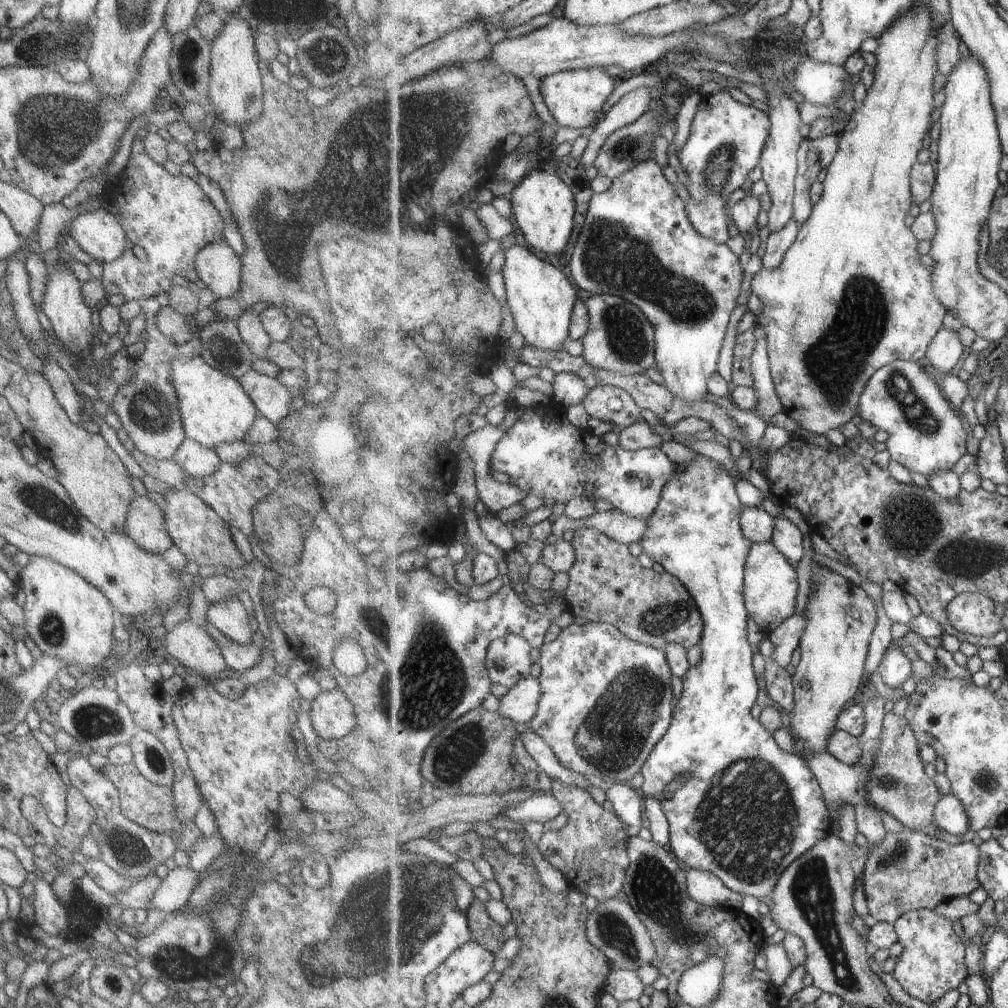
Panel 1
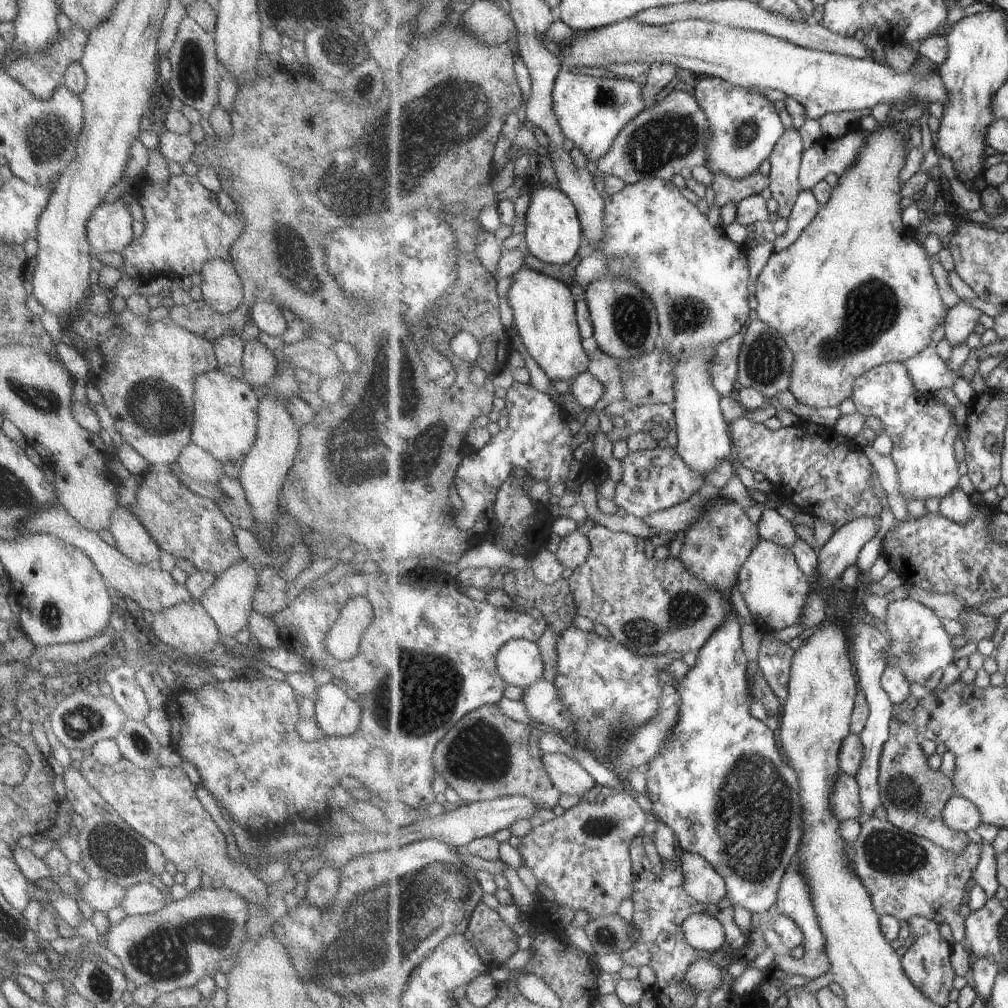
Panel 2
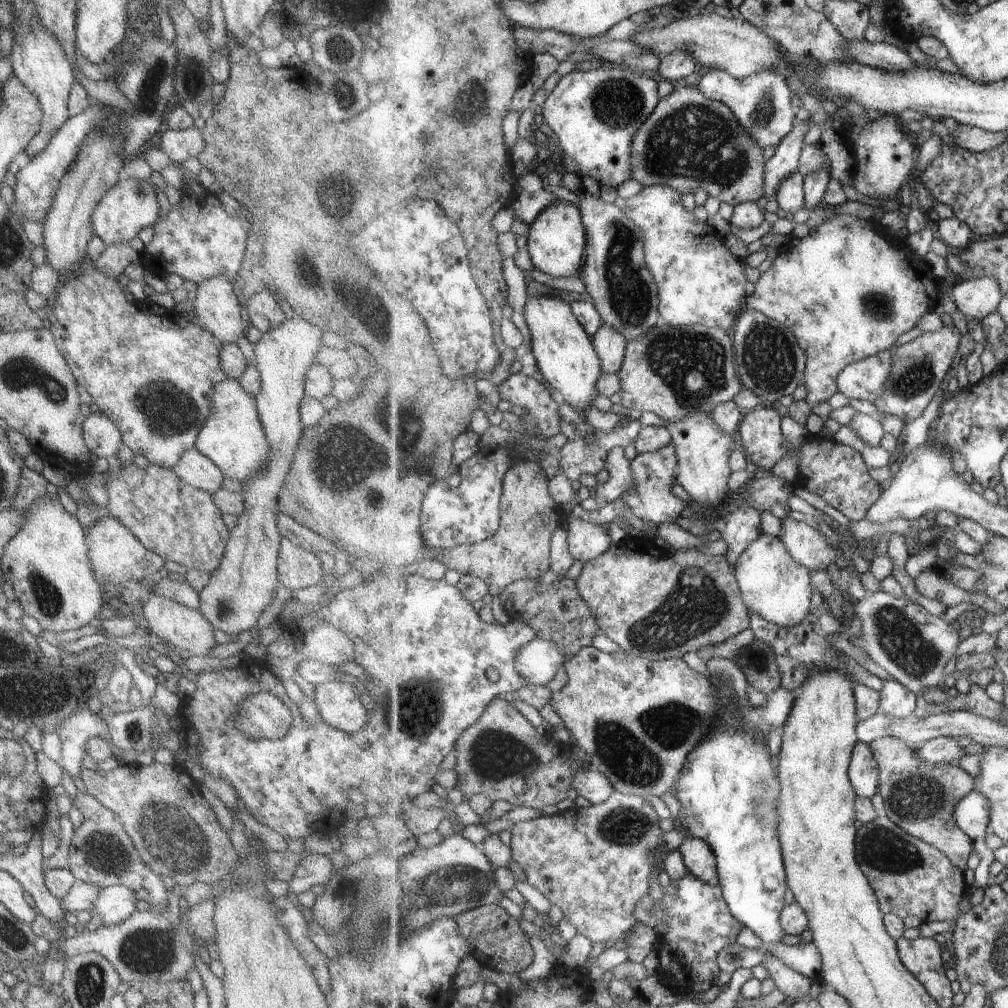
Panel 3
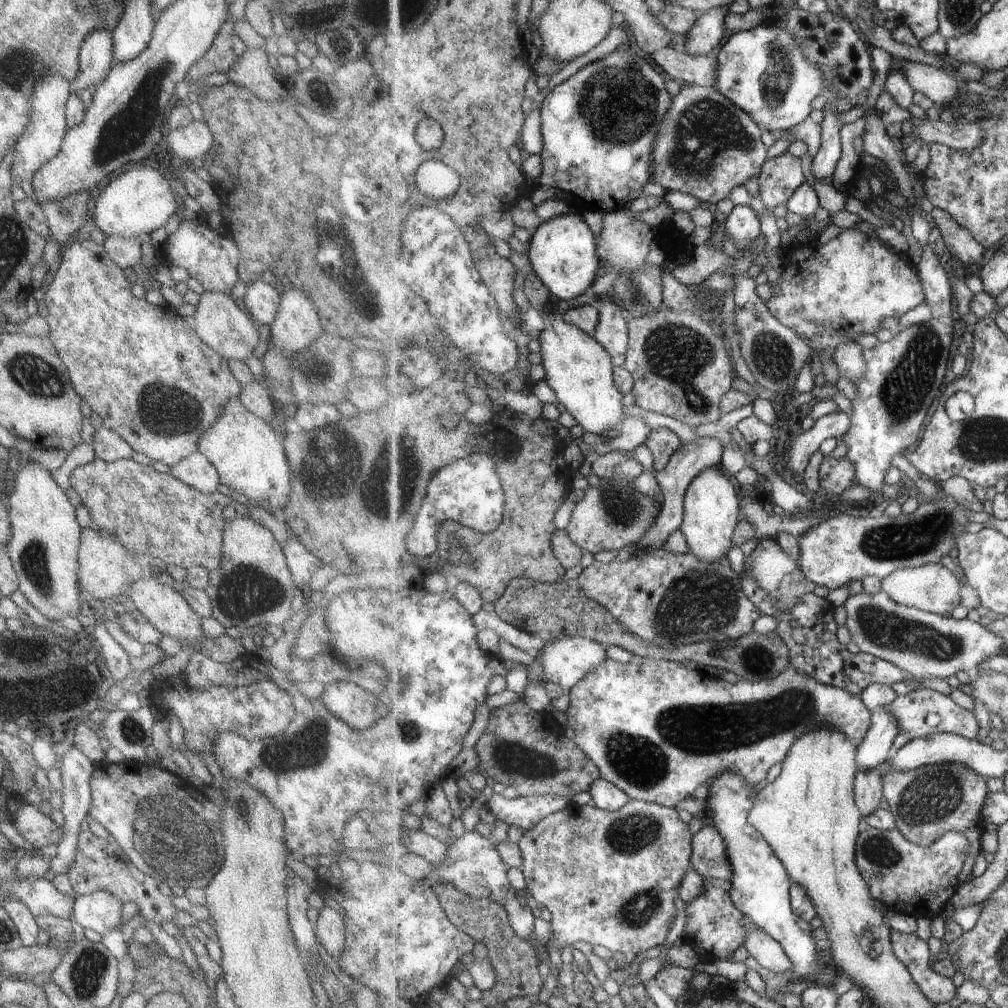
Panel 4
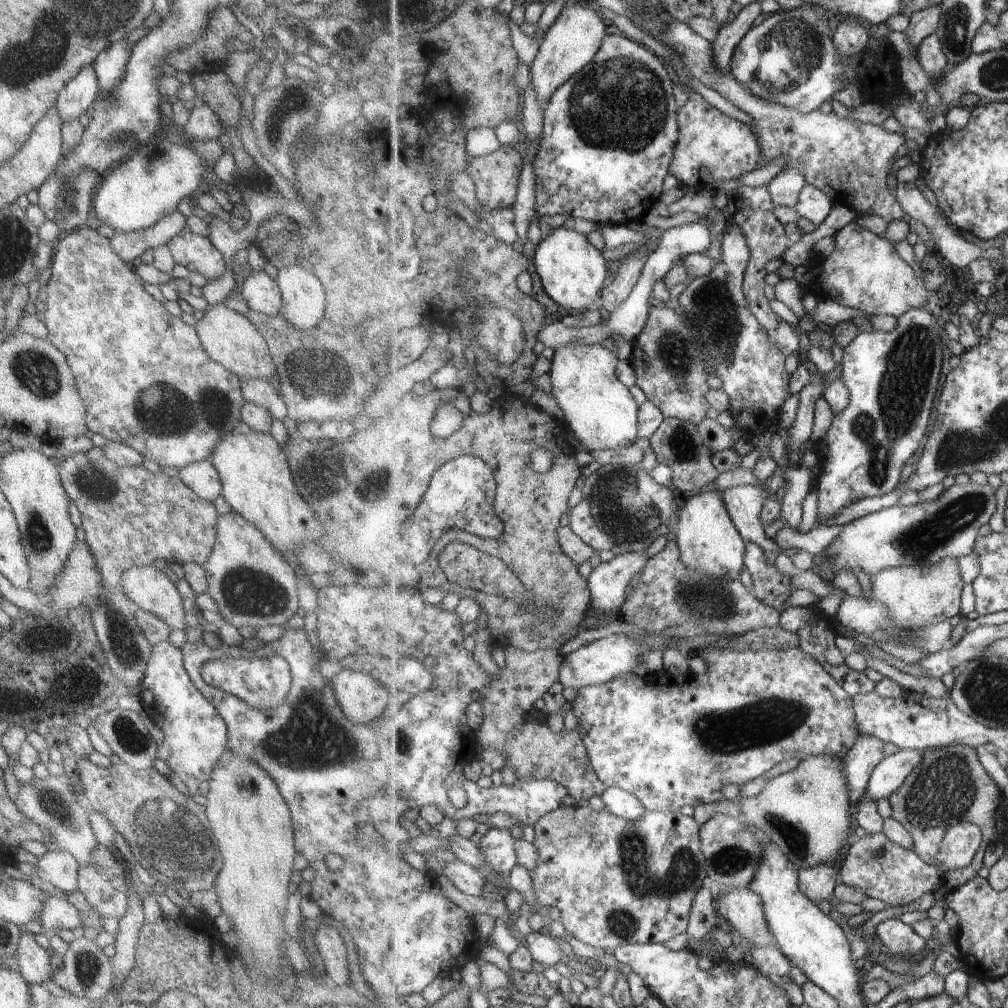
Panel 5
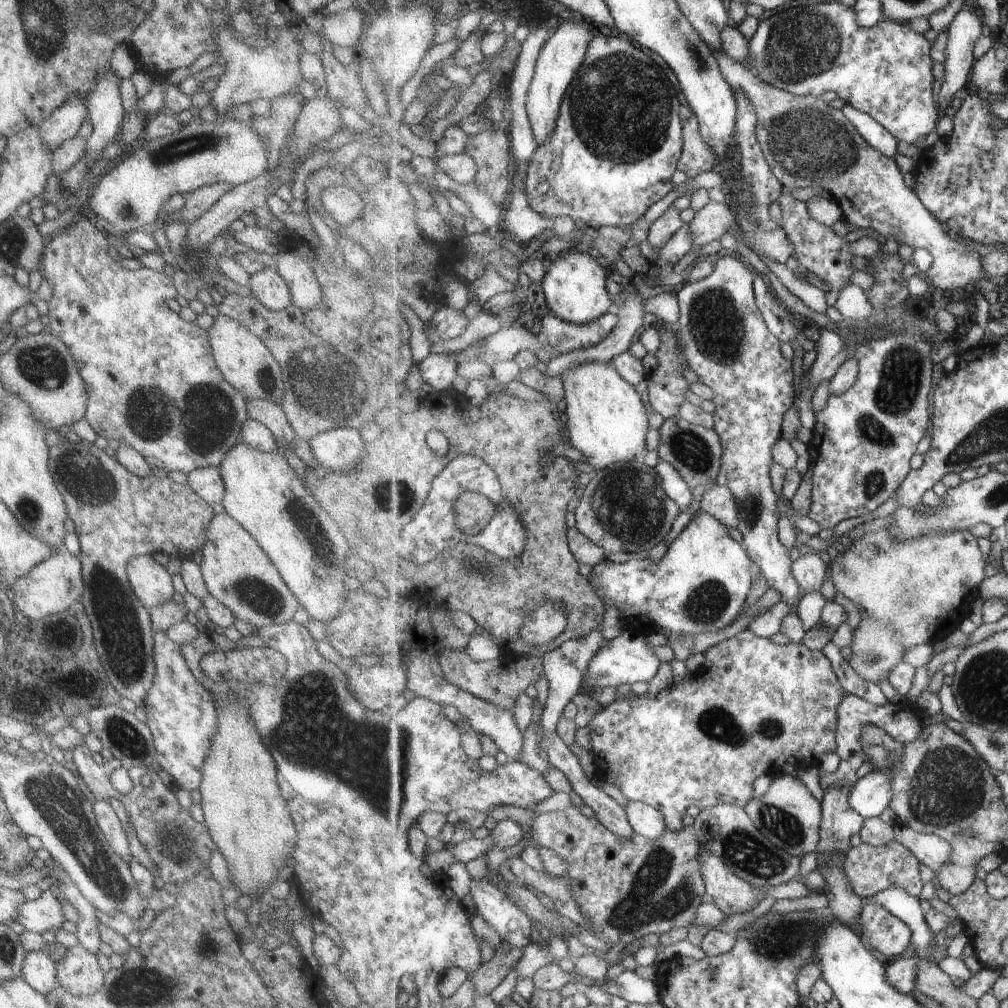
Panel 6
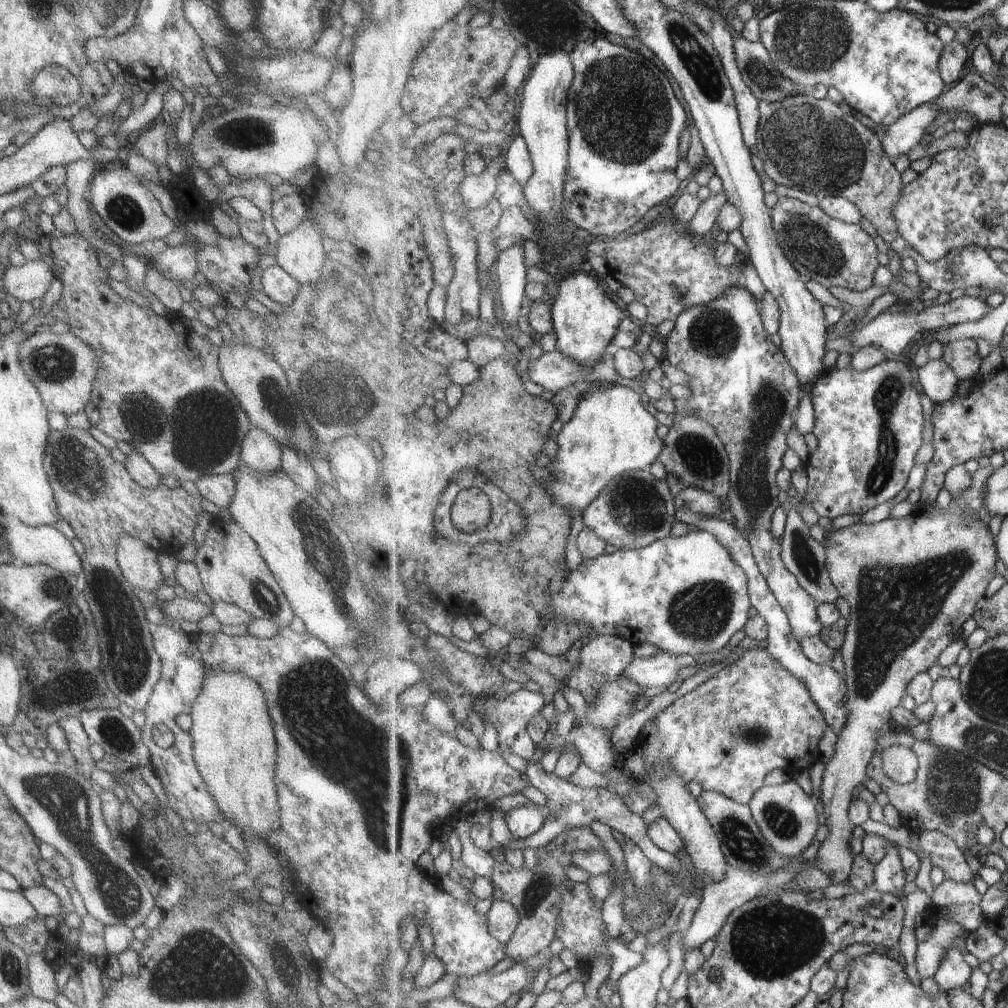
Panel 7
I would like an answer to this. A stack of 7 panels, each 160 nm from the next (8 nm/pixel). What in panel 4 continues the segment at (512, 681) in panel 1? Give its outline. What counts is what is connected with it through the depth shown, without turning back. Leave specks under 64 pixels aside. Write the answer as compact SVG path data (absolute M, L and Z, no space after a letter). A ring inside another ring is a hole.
M582 637L553 640L539 653L547 683L561 684L568 692L595 666L607 660L607 646Z

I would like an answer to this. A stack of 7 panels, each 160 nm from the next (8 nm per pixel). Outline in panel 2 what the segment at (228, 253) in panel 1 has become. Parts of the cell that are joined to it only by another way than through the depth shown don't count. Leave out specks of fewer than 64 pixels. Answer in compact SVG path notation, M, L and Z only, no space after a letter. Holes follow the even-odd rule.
M209 260L201 268L201 301L221 314L232 312L243 297L241 282L230 262Z

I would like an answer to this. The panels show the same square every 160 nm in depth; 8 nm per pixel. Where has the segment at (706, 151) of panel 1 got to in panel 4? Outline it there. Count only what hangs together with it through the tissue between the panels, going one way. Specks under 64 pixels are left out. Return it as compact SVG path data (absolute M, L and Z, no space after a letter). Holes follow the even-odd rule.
M764 22L751 30L729 35L721 46L717 68L719 80L714 88L769 132L787 133L791 126L809 119L813 112L811 102L826 92L823 72L803 54L795 34L774 23Z

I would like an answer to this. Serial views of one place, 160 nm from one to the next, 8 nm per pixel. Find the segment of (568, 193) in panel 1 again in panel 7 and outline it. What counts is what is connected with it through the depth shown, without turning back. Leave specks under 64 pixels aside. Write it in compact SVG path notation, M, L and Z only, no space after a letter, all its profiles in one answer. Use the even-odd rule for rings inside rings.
M575 271L558 282L559 292L552 305L556 347L582 367L594 367L611 355L615 333L622 323L623 313L607 290L586 271Z

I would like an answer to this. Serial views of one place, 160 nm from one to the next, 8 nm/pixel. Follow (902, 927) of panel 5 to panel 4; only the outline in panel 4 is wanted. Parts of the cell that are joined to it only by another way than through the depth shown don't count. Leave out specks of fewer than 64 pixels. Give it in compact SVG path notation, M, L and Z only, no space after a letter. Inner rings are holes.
M891 929L891 946L895 956L907 966L923 994L934 1004L949 1003L957 997L951 978L945 978L933 970L935 958L929 952L925 940L917 934L899 932Z

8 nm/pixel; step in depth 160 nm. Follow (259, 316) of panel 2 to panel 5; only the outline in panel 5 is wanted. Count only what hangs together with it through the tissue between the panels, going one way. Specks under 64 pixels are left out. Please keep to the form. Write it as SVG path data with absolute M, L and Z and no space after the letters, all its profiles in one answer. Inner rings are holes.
M262 270L255 271L244 278L241 284L241 296L251 310L276 316L281 308L281 292L271 279Z

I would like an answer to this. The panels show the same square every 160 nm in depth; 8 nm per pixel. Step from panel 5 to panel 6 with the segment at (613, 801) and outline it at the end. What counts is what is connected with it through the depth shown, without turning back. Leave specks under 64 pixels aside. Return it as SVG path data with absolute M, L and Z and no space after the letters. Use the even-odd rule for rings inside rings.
M629 801L628 804L624 809L636 833L650 839L656 839L662 835L667 826L663 814L651 805L639 801Z

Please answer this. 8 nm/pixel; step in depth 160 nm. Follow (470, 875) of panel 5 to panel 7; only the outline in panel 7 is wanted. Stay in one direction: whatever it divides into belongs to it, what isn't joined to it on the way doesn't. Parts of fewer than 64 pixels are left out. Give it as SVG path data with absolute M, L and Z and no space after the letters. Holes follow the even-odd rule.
M495 898L486 915L491 936L504 945L512 941L512 936L517 932L522 921L518 908L515 908L515 905L507 899Z

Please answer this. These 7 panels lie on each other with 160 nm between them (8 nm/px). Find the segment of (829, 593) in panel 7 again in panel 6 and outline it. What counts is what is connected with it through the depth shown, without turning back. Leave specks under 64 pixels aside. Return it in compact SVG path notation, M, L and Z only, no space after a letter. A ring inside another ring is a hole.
M818 554L794 555L795 561L792 569L802 590L807 592L819 592L825 582L825 562Z

